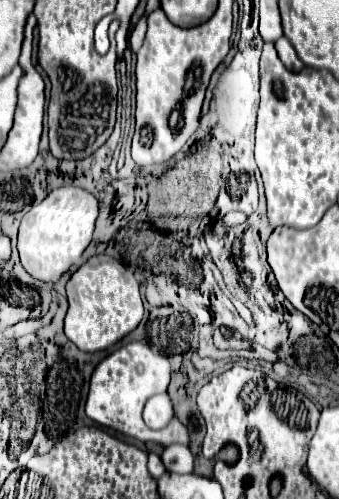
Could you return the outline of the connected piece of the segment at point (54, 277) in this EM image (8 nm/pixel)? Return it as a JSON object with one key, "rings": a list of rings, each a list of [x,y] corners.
{"rings":[[[76,186],[52,190],[22,218],[20,224],[18,252],[26,272],[42,282],[58,282],[60,276],[82,256],[90,244],[96,216],[98,200],[90,192]]]}

